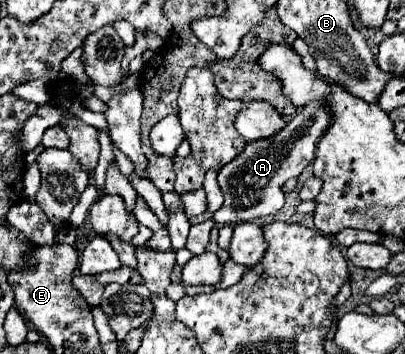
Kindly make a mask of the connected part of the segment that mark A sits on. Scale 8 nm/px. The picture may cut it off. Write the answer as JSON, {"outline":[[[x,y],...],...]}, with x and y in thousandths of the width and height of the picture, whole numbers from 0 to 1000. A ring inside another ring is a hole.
{"outline":[[[778,288],[738,311],[723,328],[723,339],[704,350],[699,373],[679,373],[669,395],[605,401],[600,429],[541,480],[541,525],[551,537],[556,571],[526,605],[526,621],[536,633],[590,633],[640,610],[679,605],[704,576],[699,520],[714,503],[738,497],[743,480],[773,458],[783,390],[802,373],[807,356],[812,356],[812,316],[798,294]]]}

